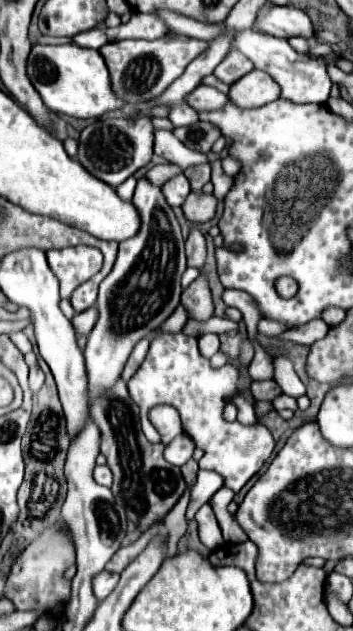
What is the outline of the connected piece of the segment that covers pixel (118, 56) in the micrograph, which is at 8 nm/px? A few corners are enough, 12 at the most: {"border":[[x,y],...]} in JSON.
{"border":[[178,33],[102,45],[114,93],[158,97],[206,41]]}

